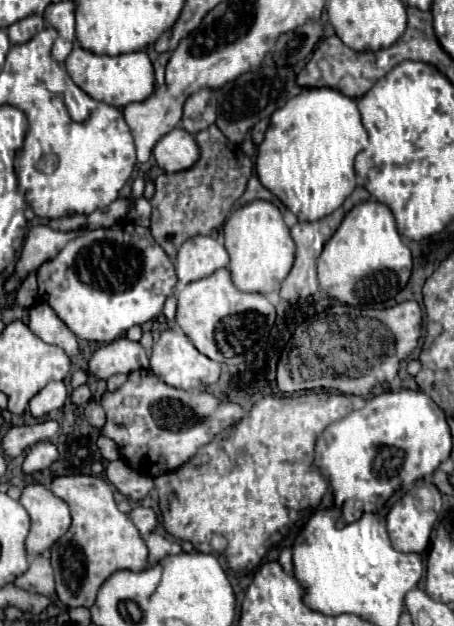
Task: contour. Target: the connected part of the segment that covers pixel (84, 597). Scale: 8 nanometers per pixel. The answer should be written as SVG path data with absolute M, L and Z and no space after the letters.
M56 476L50 490L62 498L72 514L70 530L52 546L56 594L68 606L90 608L102 582L116 570L140 572L148 566L148 548L128 514L116 508L112 486L98 476Z

